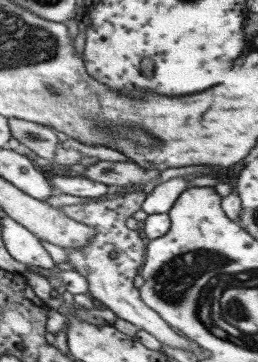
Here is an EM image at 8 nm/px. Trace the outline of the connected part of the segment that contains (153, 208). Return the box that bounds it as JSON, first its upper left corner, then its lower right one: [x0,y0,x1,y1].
[143,177,187,214]

